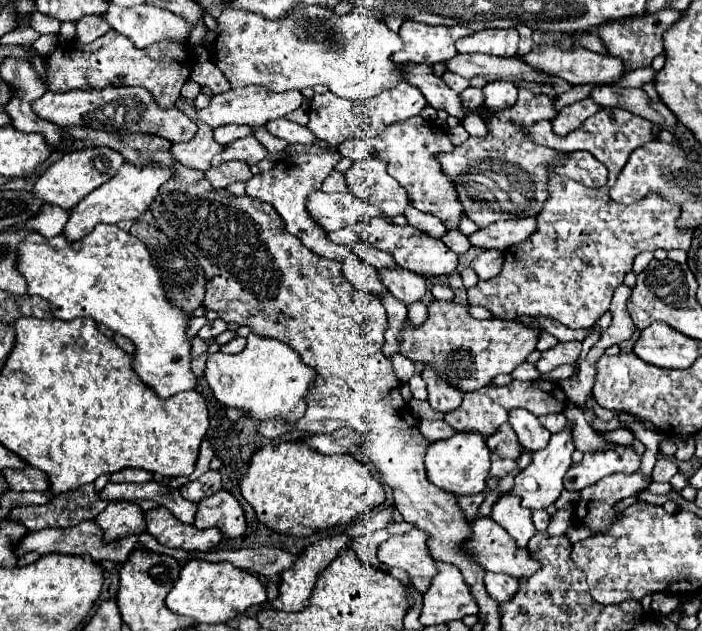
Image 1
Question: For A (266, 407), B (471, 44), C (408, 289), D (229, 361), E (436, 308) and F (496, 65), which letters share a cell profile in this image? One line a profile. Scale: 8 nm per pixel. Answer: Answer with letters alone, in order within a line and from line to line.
A D
B
C
E
F

